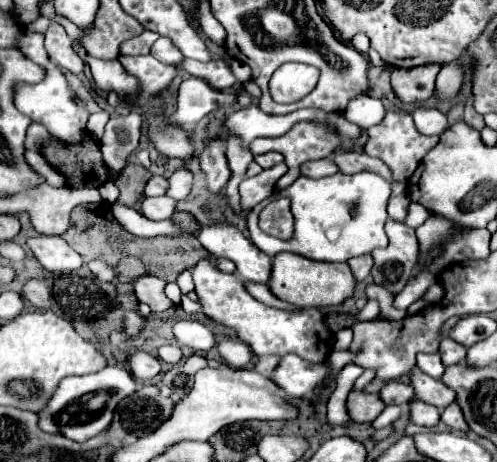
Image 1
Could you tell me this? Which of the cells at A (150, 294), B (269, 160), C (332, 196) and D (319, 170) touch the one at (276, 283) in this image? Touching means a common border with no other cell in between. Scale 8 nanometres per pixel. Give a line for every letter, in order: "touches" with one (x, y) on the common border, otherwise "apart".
A: apart
B: apart
C: touches (307, 257)
D: apart

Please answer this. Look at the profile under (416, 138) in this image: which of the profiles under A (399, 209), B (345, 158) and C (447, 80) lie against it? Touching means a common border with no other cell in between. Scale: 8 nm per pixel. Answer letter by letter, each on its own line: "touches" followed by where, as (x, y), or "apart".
A: touches (399, 180)
B: touches (380, 161)
C: apart

